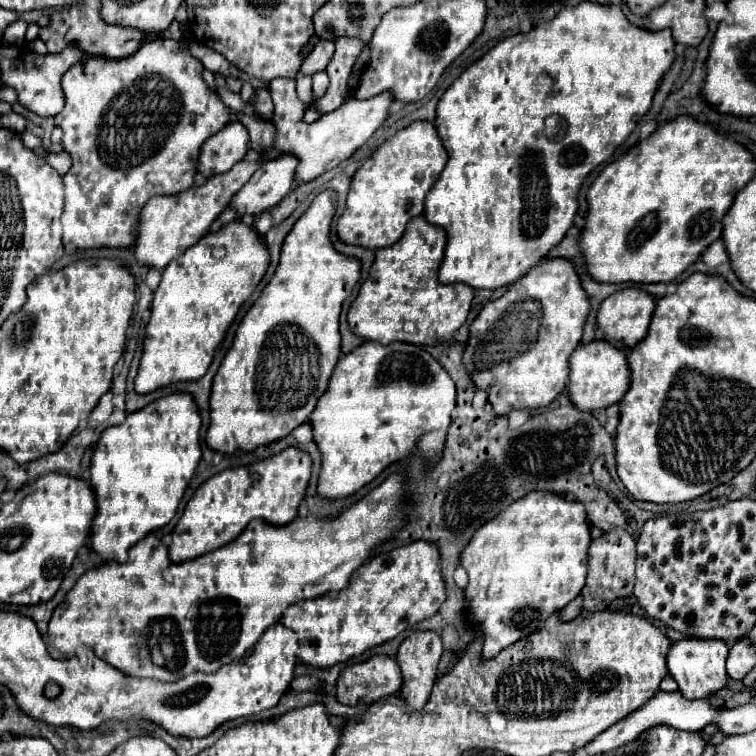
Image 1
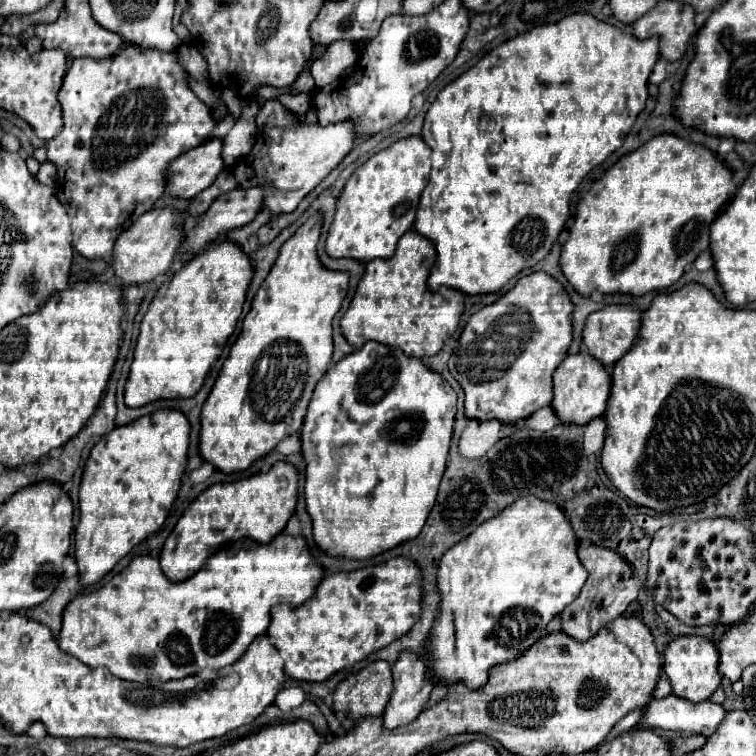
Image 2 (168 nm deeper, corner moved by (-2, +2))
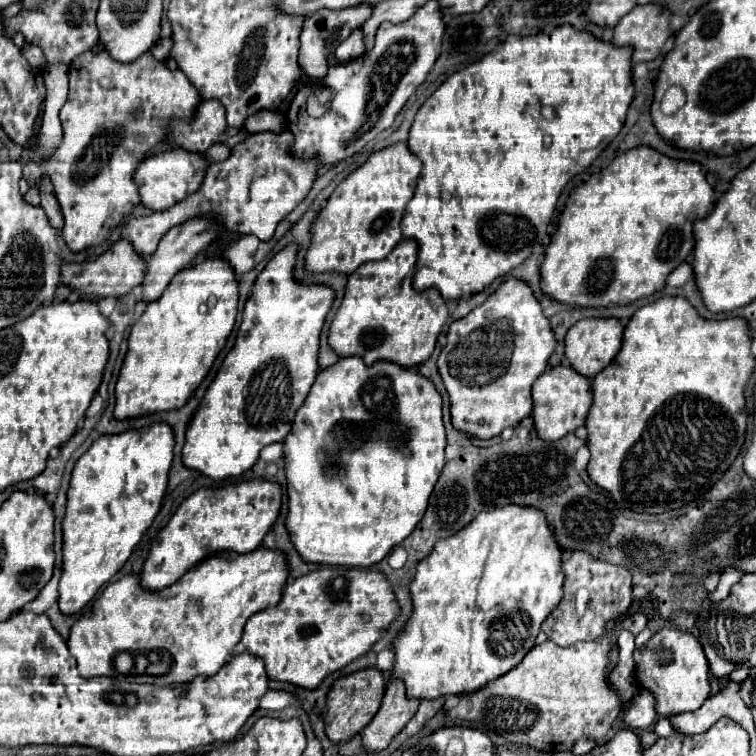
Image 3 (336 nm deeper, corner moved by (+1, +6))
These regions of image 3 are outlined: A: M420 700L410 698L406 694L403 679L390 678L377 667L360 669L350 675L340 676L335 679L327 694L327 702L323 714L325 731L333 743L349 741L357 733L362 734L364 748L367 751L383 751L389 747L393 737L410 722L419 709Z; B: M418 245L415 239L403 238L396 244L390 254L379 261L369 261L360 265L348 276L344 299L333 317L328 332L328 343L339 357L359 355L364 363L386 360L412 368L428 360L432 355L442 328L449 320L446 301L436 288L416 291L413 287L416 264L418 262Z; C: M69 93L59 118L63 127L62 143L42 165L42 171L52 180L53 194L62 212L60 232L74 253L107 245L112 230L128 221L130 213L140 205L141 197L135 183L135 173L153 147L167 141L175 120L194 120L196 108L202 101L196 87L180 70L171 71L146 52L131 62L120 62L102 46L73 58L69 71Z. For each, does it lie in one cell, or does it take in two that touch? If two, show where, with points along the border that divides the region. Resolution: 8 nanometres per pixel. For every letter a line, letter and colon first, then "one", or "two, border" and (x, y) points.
A: two, border (388, 678), (380, 706), (361, 732)
B: one
C: one

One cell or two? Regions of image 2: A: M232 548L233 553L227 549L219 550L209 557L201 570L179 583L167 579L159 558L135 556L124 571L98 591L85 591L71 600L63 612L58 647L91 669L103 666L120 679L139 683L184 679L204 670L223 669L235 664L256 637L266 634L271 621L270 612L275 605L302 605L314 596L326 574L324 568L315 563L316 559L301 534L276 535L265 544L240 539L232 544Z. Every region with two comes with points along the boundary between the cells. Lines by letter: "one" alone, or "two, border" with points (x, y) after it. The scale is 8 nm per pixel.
A: one

